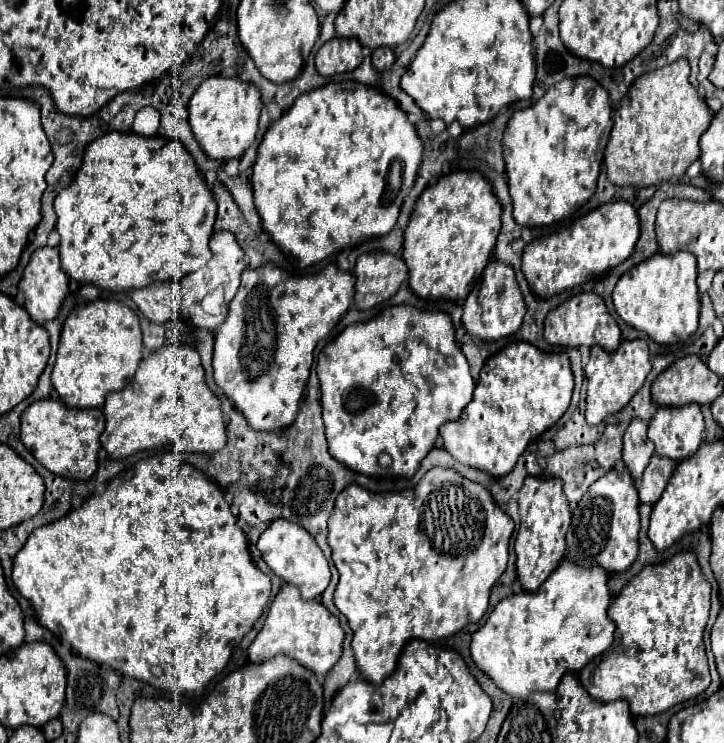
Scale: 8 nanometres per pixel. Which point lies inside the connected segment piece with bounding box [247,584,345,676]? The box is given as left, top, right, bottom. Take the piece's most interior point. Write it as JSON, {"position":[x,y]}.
{"position":[304,630]}

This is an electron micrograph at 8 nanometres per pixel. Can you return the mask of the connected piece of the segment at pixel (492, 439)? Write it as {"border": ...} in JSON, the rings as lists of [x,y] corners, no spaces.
{"border":[[[513,342],[485,362],[473,400],[465,406],[461,418],[439,428],[443,446],[461,464],[493,476],[505,476],[529,442],[565,414],[571,392],[573,374],[567,354],[549,354],[529,342]]]}

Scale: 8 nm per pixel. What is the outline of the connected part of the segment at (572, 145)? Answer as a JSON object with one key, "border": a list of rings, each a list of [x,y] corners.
{"border":[[[589,76],[567,78],[565,82],[551,86],[533,106],[513,112],[503,136],[503,158],[513,200],[513,216],[521,226],[547,226],[563,220],[593,196],[611,126],[609,94]]]}

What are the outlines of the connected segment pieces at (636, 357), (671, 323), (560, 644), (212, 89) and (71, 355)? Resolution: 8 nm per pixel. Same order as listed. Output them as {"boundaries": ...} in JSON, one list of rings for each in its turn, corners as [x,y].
{"boundaries":[[[[625,340],[619,344],[619,348],[609,354],[607,350],[601,350],[601,346],[591,348],[589,362],[585,366],[585,376],[587,376],[587,410],[585,418],[589,424],[599,424],[607,416],[619,412],[627,402],[633,398],[633,394],[643,386],[647,374],[651,370],[649,362],[649,348],[645,340]]],[[[657,252],[623,274],[613,290],[617,314],[635,330],[645,332],[659,344],[673,344],[689,338],[697,330],[699,294],[697,294],[697,264],[693,254]]],[[[565,558],[537,592],[507,596],[493,608],[485,626],[473,634],[471,656],[475,664],[509,696],[525,698],[531,692],[555,690],[565,672],[581,670],[591,658],[603,654],[613,644],[615,622],[607,616],[609,602],[611,592],[607,588],[605,570],[601,570],[601,566],[583,568]]],[[[209,76],[199,84],[189,100],[189,124],[207,156],[215,160],[241,158],[255,140],[261,108],[261,92],[251,82],[245,82],[241,78]]],[[[115,300],[75,306],[61,328],[51,382],[61,400],[73,408],[101,408],[107,394],[125,388],[141,360],[141,328],[137,314]]]]}

